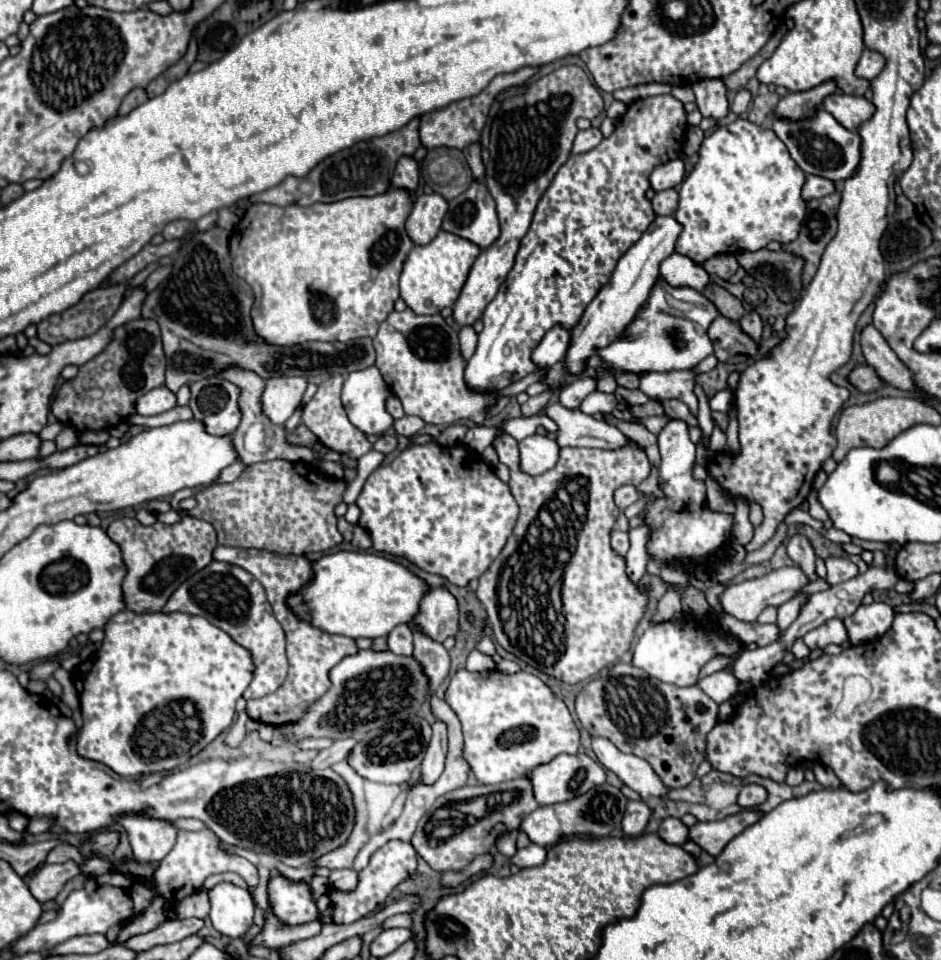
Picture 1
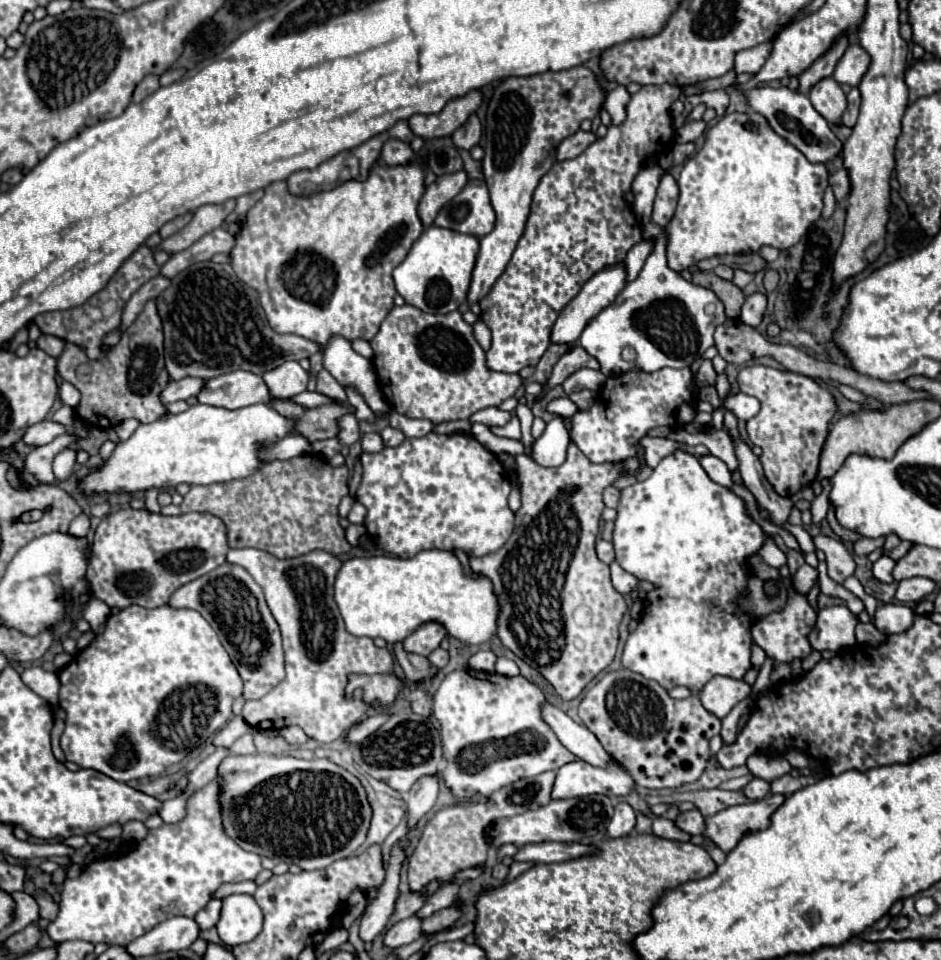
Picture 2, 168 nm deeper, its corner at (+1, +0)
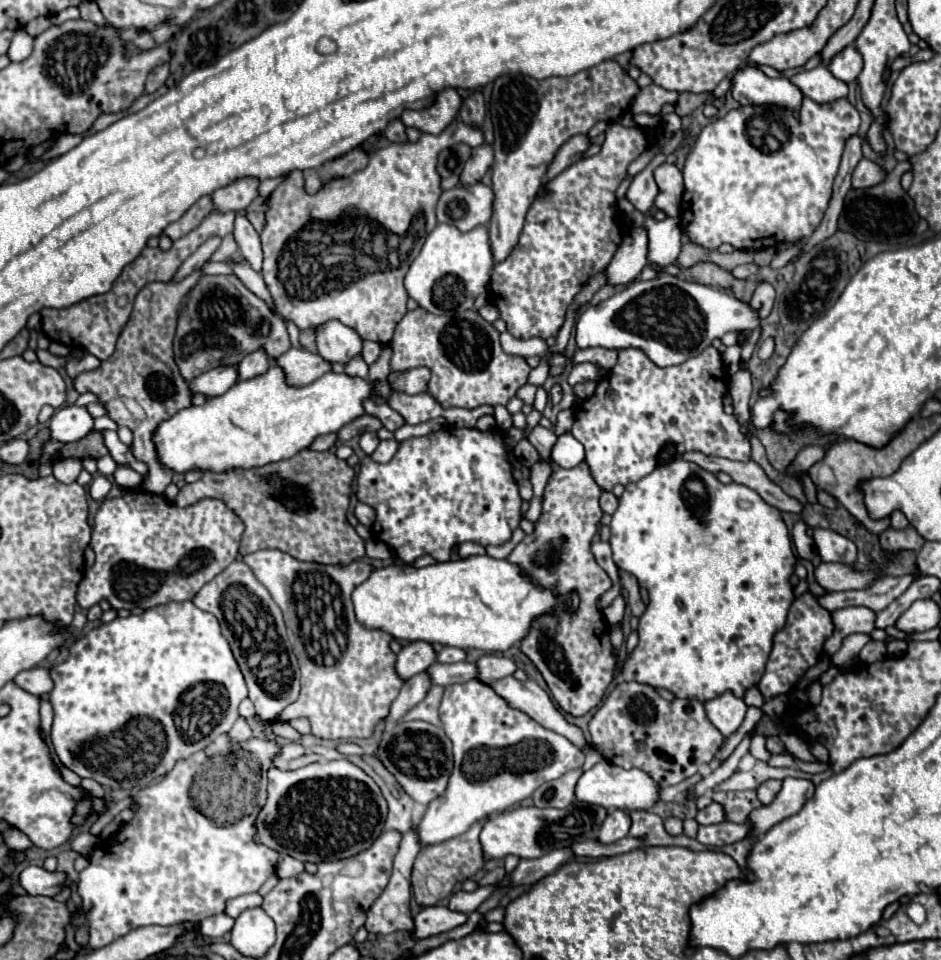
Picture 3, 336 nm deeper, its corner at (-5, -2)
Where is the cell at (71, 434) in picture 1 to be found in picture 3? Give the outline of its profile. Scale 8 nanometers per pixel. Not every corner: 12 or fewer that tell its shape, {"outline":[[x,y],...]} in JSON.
{"outline":[[62,458],[54,462],[56,480],[76,482],[82,460]]}

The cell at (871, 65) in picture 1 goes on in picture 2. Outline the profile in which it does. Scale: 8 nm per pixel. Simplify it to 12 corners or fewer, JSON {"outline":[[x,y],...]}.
{"outline":[[850,44],[832,76],[840,84],[858,86],[870,56]]}

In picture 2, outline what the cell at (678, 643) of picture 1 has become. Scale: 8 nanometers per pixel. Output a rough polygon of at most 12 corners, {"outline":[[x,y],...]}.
{"outline":[[676,450],[620,490],[648,580],[622,666],[694,694],[750,668],[766,532]]}

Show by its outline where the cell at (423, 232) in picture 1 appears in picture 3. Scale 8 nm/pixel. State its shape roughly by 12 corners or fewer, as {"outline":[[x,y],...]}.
{"outline":[[492,148],[472,150],[460,174],[460,186],[480,182],[492,164]]}

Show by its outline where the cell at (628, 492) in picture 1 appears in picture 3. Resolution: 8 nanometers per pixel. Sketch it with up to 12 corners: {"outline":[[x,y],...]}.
{"outline":[[604,492],[600,498],[604,514],[614,514],[618,498],[612,492]]}

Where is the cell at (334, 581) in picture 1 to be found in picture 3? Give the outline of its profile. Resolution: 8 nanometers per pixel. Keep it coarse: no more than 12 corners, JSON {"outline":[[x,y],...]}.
{"outline":[[506,560],[372,570],[356,620],[506,652],[556,598]]}

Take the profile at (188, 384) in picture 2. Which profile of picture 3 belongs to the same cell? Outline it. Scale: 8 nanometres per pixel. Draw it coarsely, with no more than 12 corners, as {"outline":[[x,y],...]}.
{"outline":[[234,366],[208,370],[188,382],[192,394],[220,396],[236,384]]}

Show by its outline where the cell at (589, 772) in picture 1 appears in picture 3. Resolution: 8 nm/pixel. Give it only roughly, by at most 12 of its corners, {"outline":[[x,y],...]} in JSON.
{"outline":[[602,760],[582,772],[576,800],[648,810],[658,786]]}

